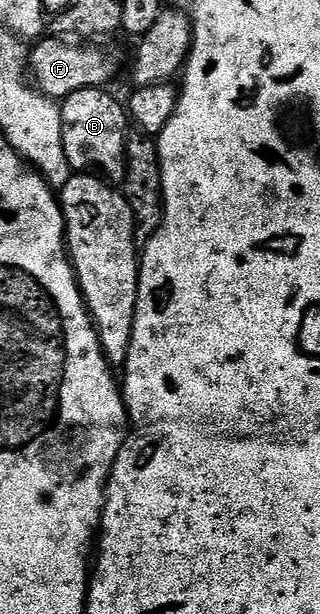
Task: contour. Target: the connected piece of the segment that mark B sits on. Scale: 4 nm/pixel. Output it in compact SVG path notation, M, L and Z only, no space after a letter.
M89 86L80 88L72 92L68 97L61 99L62 107L62 147L64 156L68 160L71 171L74 172L93 172L98 176L105 176L107 179L121 179L126 169L126 139L128 137L128 110L122 106L109 94L109 89Z

